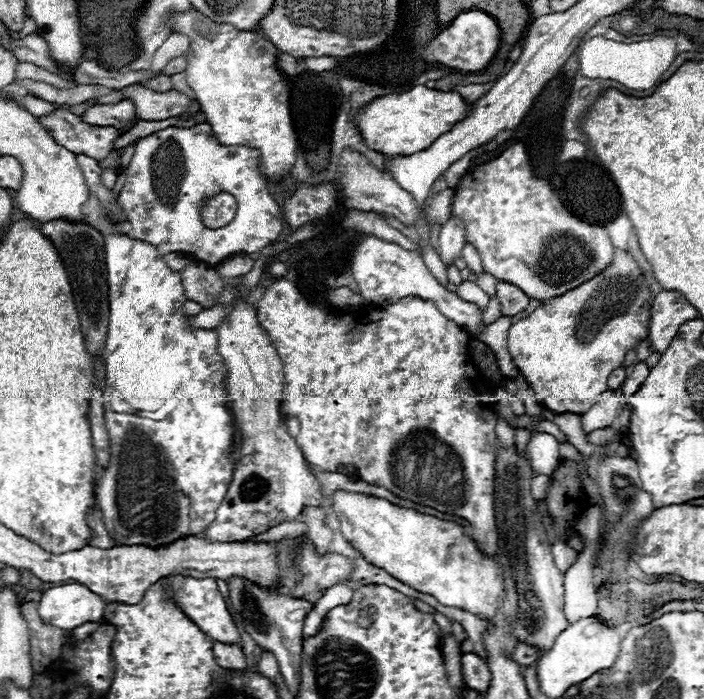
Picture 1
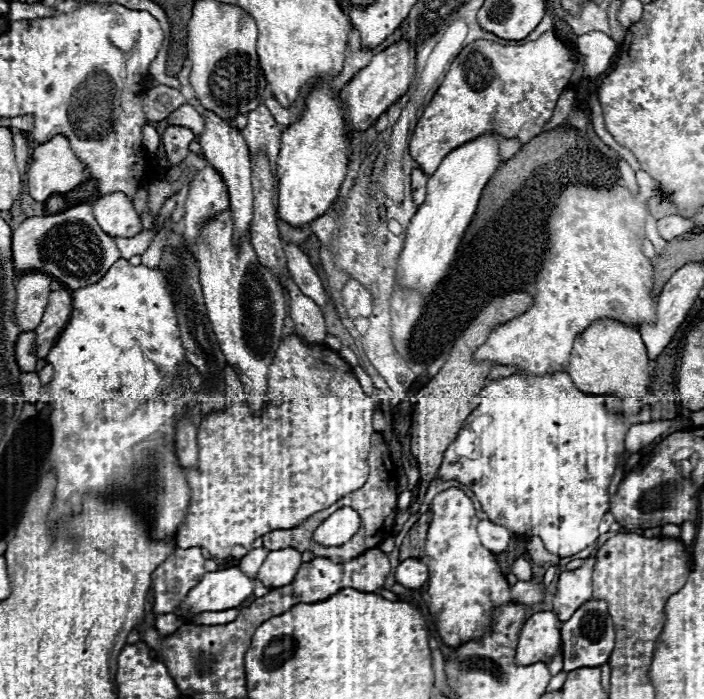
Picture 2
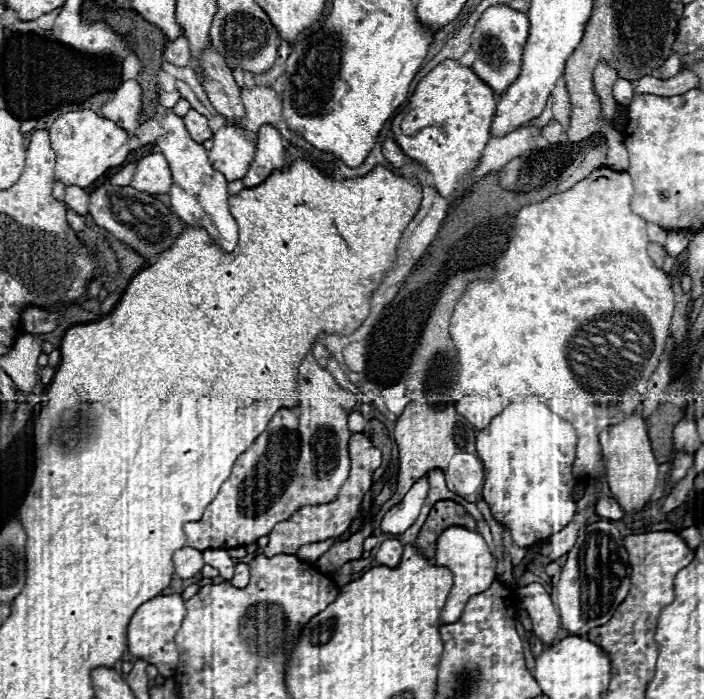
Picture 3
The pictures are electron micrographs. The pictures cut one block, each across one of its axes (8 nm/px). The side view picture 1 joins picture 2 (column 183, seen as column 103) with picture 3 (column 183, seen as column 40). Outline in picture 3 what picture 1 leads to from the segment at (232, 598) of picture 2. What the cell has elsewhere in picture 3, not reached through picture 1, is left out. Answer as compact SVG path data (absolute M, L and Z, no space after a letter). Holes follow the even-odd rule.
M180 594L156 596L146 604L142 604L128 624L128 650L136 658L154 664L164 678L172 678L178 666L178 648L174 636L180 628L180 622L184 620L184 614L186 614L186 600Z

